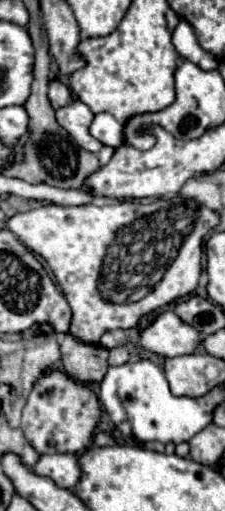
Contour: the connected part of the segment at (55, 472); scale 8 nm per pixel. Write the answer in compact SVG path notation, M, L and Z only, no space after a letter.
M43 454L33 466L33 472L37 476L51 478L59 488L67 490L73 490L81 476L77 456L73 454Z

